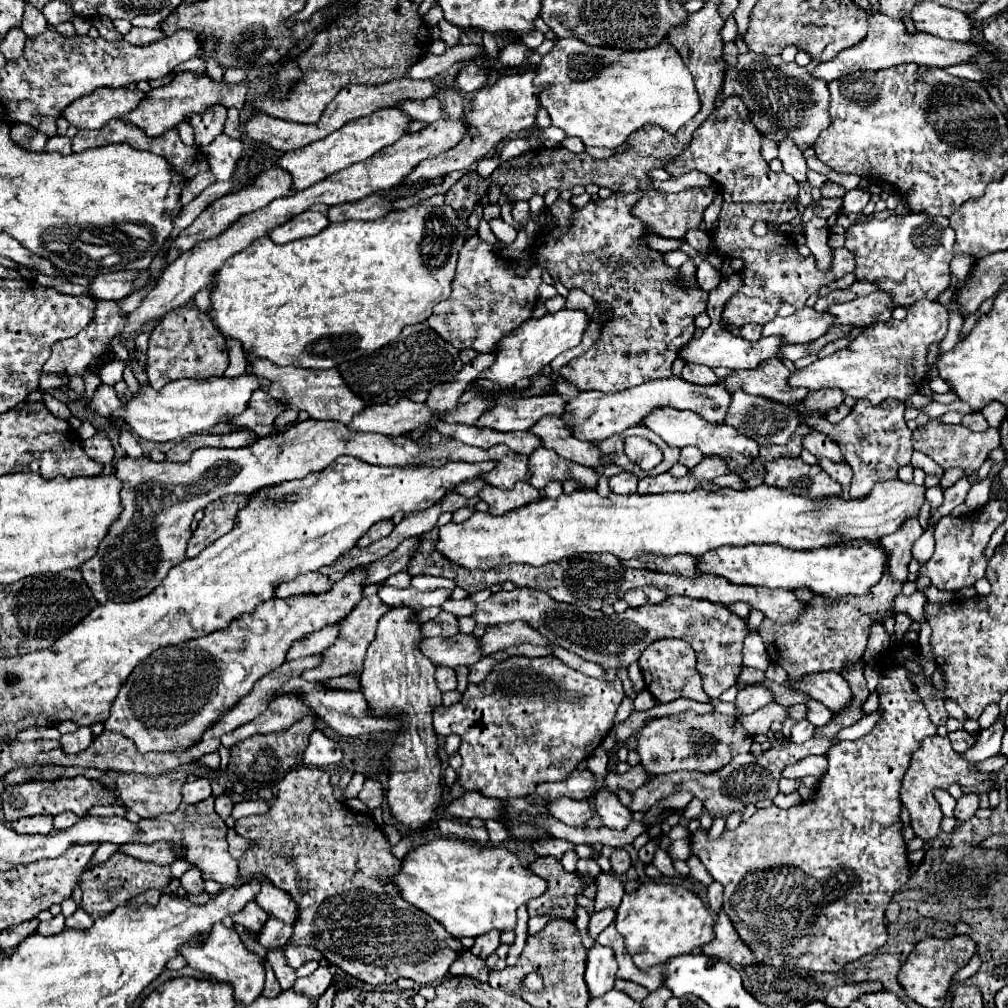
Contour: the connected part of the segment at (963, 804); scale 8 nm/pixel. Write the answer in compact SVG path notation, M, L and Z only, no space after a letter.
M964 793L958 799L958 805L954 809L954 815L960 821L968 821L978 811L978 807L980 807L980 797L976 793Z

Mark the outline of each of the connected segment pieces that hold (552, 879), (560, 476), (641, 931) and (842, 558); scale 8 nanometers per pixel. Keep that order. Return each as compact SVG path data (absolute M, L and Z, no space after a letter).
M538 857L528 865L528 869L548 883L546 891L540 897L528 901L528 915L574 919L576 895L584 889L584 881L580 879L580 875L568 873L560 865L560 861L552 857Z
M540 447L530 457L532 469L532 485L542 489L550 481L576 481L578 489L594 489L598 483L598 473L592 467L584 467L580 463L562 459L554 449Z
M644 881L636 891L626 893L616 909L614 925L624 937L626 949L640 969L648 969L680 953L692 953L704 943L710 943L714 937L714 919L704 903L682 885L658 881Z
M746 545L746 547L724 547L716 553L698 557L702 571L722 575L732 583L760 585L768 589L800 589L806 587L816 595L830 599L862 597L880 581L888 567L888 551L880 545L862 545L836 549L816 549L816 553L800 553L796 549L784 549L782 545Z

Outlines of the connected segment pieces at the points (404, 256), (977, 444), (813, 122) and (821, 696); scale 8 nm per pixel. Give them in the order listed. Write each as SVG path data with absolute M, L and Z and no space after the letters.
M442 205L442 207L434 207L434 209L408 207L404 211L392 211L386 217L376 219L376 221L332 223L332 225L328 225L328 229L324 229L324 233L318 233L316 237L290 241L284 245L270 241L270 237L262 237L262 239L256 239L244 251L226 259L224 267L214 277L214 283L210 289L212 309L206 315L220 329L220 333L224 337L240 341L246 355L256 355L260 359L268 359L274 365L294 365L294 367L302 367L302 369L332 369L344 361L354 361L356 357L374 353L376 349L380 349L386 343L390 343L392 339L396 339L406 325L422 323L432 315L432 307L450 295L450 283L454 277L458 251L462 249L462 245L466 241L466 237L464 237L466 229L468 229L468 223L458 221L456 211L450 209L448 205Z
M930 421L926 425L918 425L912 431L912 445L914 445L916 451L934 459L942 469L964 467L966 475L970 475L972 471L976 471L986 461L988 453L1000 445L998 437L1000 437L998 429L992 429L992 427L982 431L982 433L974 433L974 431L970 431L962 425L946 425L946 423Z
M750 51L742 53L738 55L736 65L728 65L724 73L720 99L724 101L732 95L738 95L744 101L752 125L774 143L788 137L806 151L830 125L828 83L824 79L816 79L806 67L798 67L796 63L770 65L768 55L756 55Z
M816 673L816 677L808 677L808 681L792 685L794 689L806 691L812 699L824 703L836 713L852 701L852 691L840 673Z

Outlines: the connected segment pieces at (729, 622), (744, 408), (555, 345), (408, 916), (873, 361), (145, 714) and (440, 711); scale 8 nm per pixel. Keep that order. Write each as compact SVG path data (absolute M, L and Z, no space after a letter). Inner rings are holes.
M516 587L514 591L498 591L484 603L478 603L472 615L480 625L498 625L512 621L528 621L548 641L558 647L566 647L586 661L594 661L600 667L628 667L638 661L642 651L658 639L682 639L690 643L698 657L698 673L704 679L704 691L714 699L722 691L736 683L736 677L744 669L742 643L746 637L746 619L734 615L726 605L690 599L690 597L668 597L660 605L644 605L626 609L624 613L604 615L584 607L564 605L550 599L544 591L530 587Z
M738 389L732 393L730 397L730 405L728 405L728 415L724 417L724 423L732 425L738 433L752 437L758 445L786 445L792 437L792 433L796 431L796 427L802 423L800 415L790 409L788 405L774 401L774 399L766 399L766 397L756 397L756 395L748 395L746 391Z
M562 309L558 313L546 313L540 319L524 321L518 329L514 329L508 337L500 341L500 345L496 347L496 363L488 371L480 373L480 377L490 379L500 387L512 387L522 379L530 379L540 369L550 365L556 359L556 355L576 347L584 331L588 329L588 323L590 317L582 309Z
M298 767L298 769L292 769L280 783L278 783L278 795L270 801L270 809L262 815L250 815L250 817L242 817L236 821L234 825L234 831L248 839L250 841L250 849L244 851L242 859L240 859L240 875L242 877L252 877L254 873L262 873L264 877L268 877L272 881L274 887L278 889L284 889L288 895L294 897L294 901L300 905L300 921L296 921L294 925L294 935L290 939L290 945L310 945L310 947L316 947L318 951L322 951L324 959L340 969L344 969L348 975L364 981L364 983L370 983L370 985L388 985L388 983L394 983L396 979L400 977L408 977L412 981L416 981L418 985L432 985L432 983L440 983L446 975L448 975L448 969L450 965L458 959L458 955L464 951L464 945L452 937L444 925L440 925L436 919L428 917L426 913L420 913L420 909L408 905L400 893L396 893L394 885L388 881L388 877L392 873L396 873L396 869L400 867L400 859L396 859L392 855L392 843L386 839L384 831L380 829L380 825L376 825L376 821L370 817L370 813L358 813L358 811L352 811L350 807L346 807L346 803L338 801L334 797L334 789L330 785L330 775L326 771L320 771L320 769L308 769L308 767Z
M918 301L908 307L906 319L878 321L862 329L862 333L844 349L814 361L802 371L794 371L790 385L816 389L840 389L844 395L868 399L878 405L884 399L908 401L924 383L928 363L928 347L940 343L948 331L948 311L938 301Z
M364 567L350 571L328 593L272 599L256 613L232 621L228 629L156 649L122 685L104 727L132 739L140 753L184 751L196 745L204 731L252 691L258 679L280 667L294 641L344 619L358 605L364 597L364 571Z
M508 657L498 663L494 671L478 685L468 685L462 699L450 707L438 705L432 711L434 731L438 735L456 733L462 739L458 749L462 757L462 767L458 781L466 791L478 791L486 797L508 799L526 797L538 783L562 781L568 777L578 761L592 755L592 751L602 743L602 739L612 729L614 713L624 697L622 681L598 681L586 677L570 667L566 667L556 657ZM564 673L572 673L564 681Z

